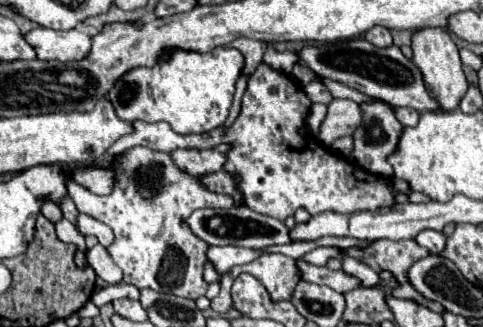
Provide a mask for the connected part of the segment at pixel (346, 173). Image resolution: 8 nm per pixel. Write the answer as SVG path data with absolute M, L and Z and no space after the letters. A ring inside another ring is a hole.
M264 62L248 80L248 88L242 96L242 108L236 122L228 128L214 128L206 134L176 134L166 122L134 122L134 132L122 136L108 148L108 156L118 156L134 146L146 146L160 152L172 152L176 148L208 150L218 144L230 144L226 154L224 170L228 174L238 174L240 180L236 188L244 196L244 206L254 212L286 220L294 216L298 208L308 210L312 216L320 212L362 212L376 210L382 206L396 204L394 196L398 192L410 194L406 180L396 180L396 176L372 176L364 168L356 168L350 160L334 154L313 136L304 136L300 130L306 124L310 112L310 98L304 90L286 74L276 72ZM310 143L319 143L319 146Z

